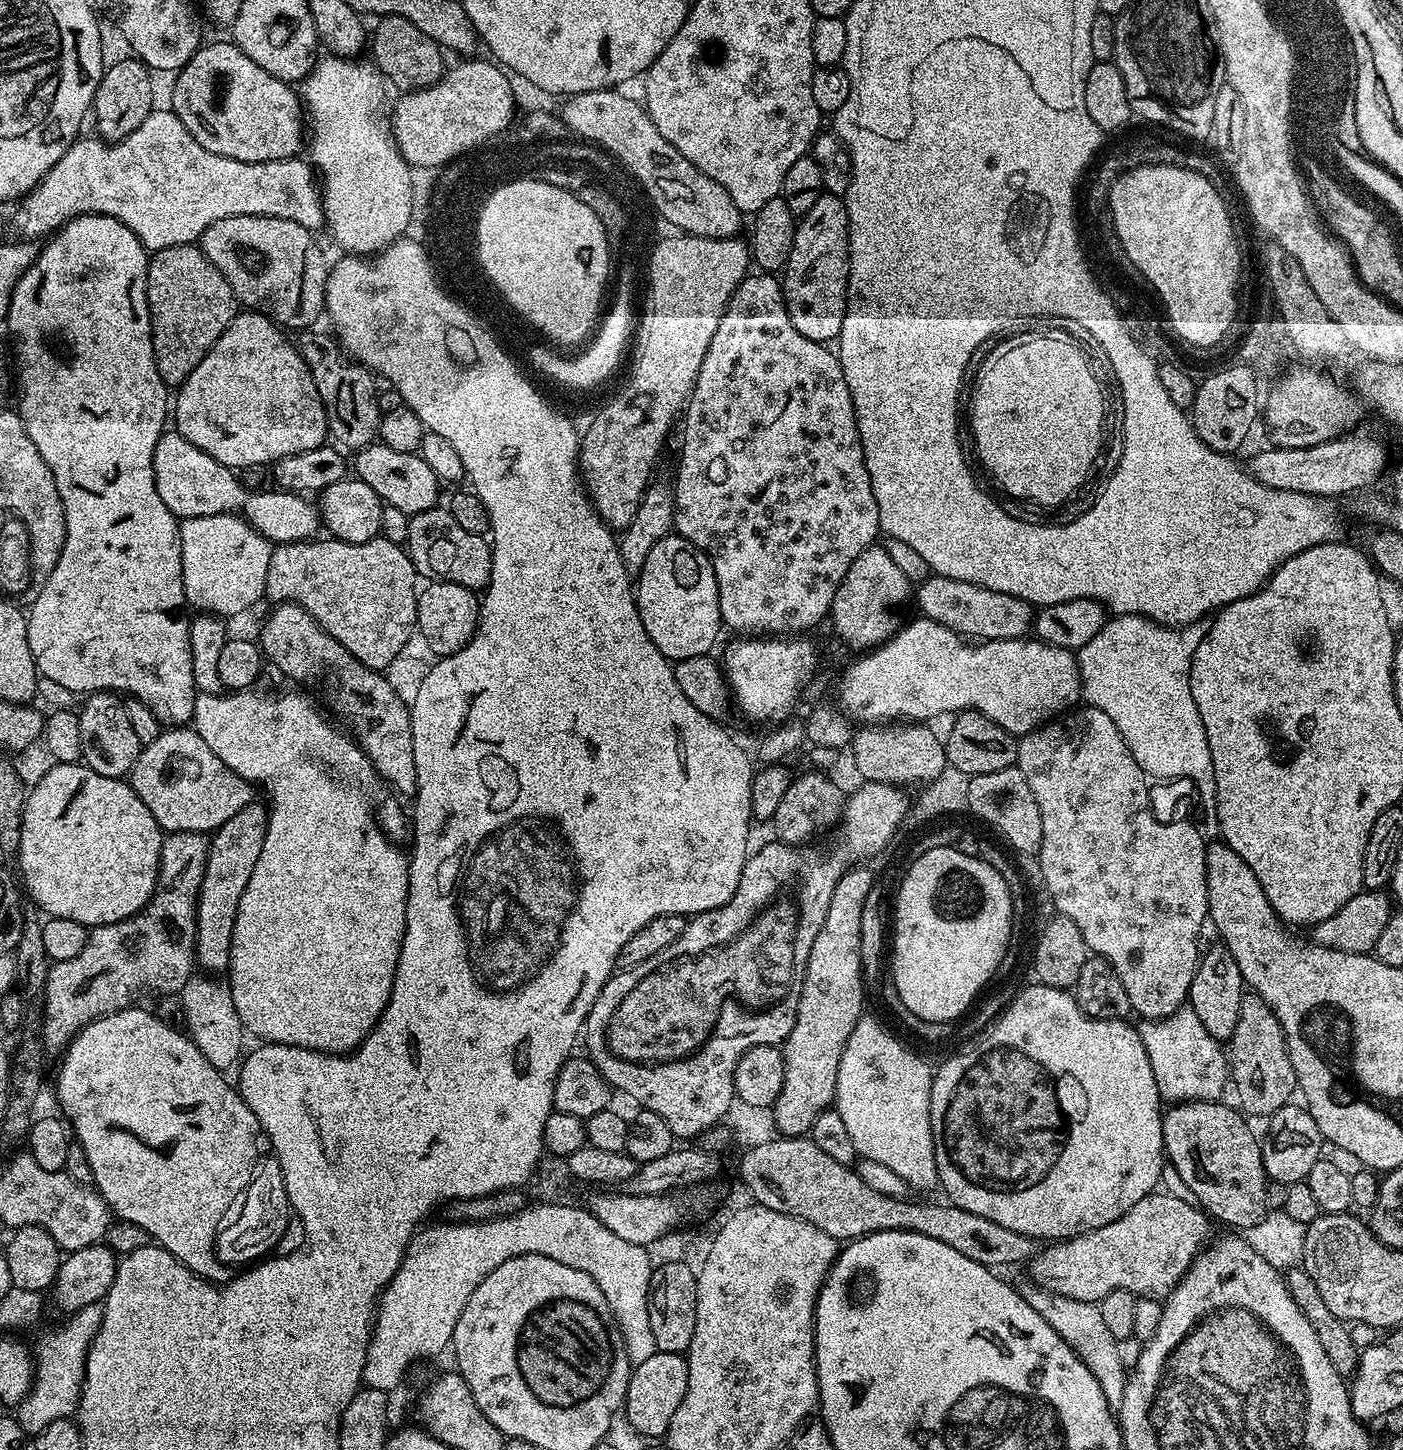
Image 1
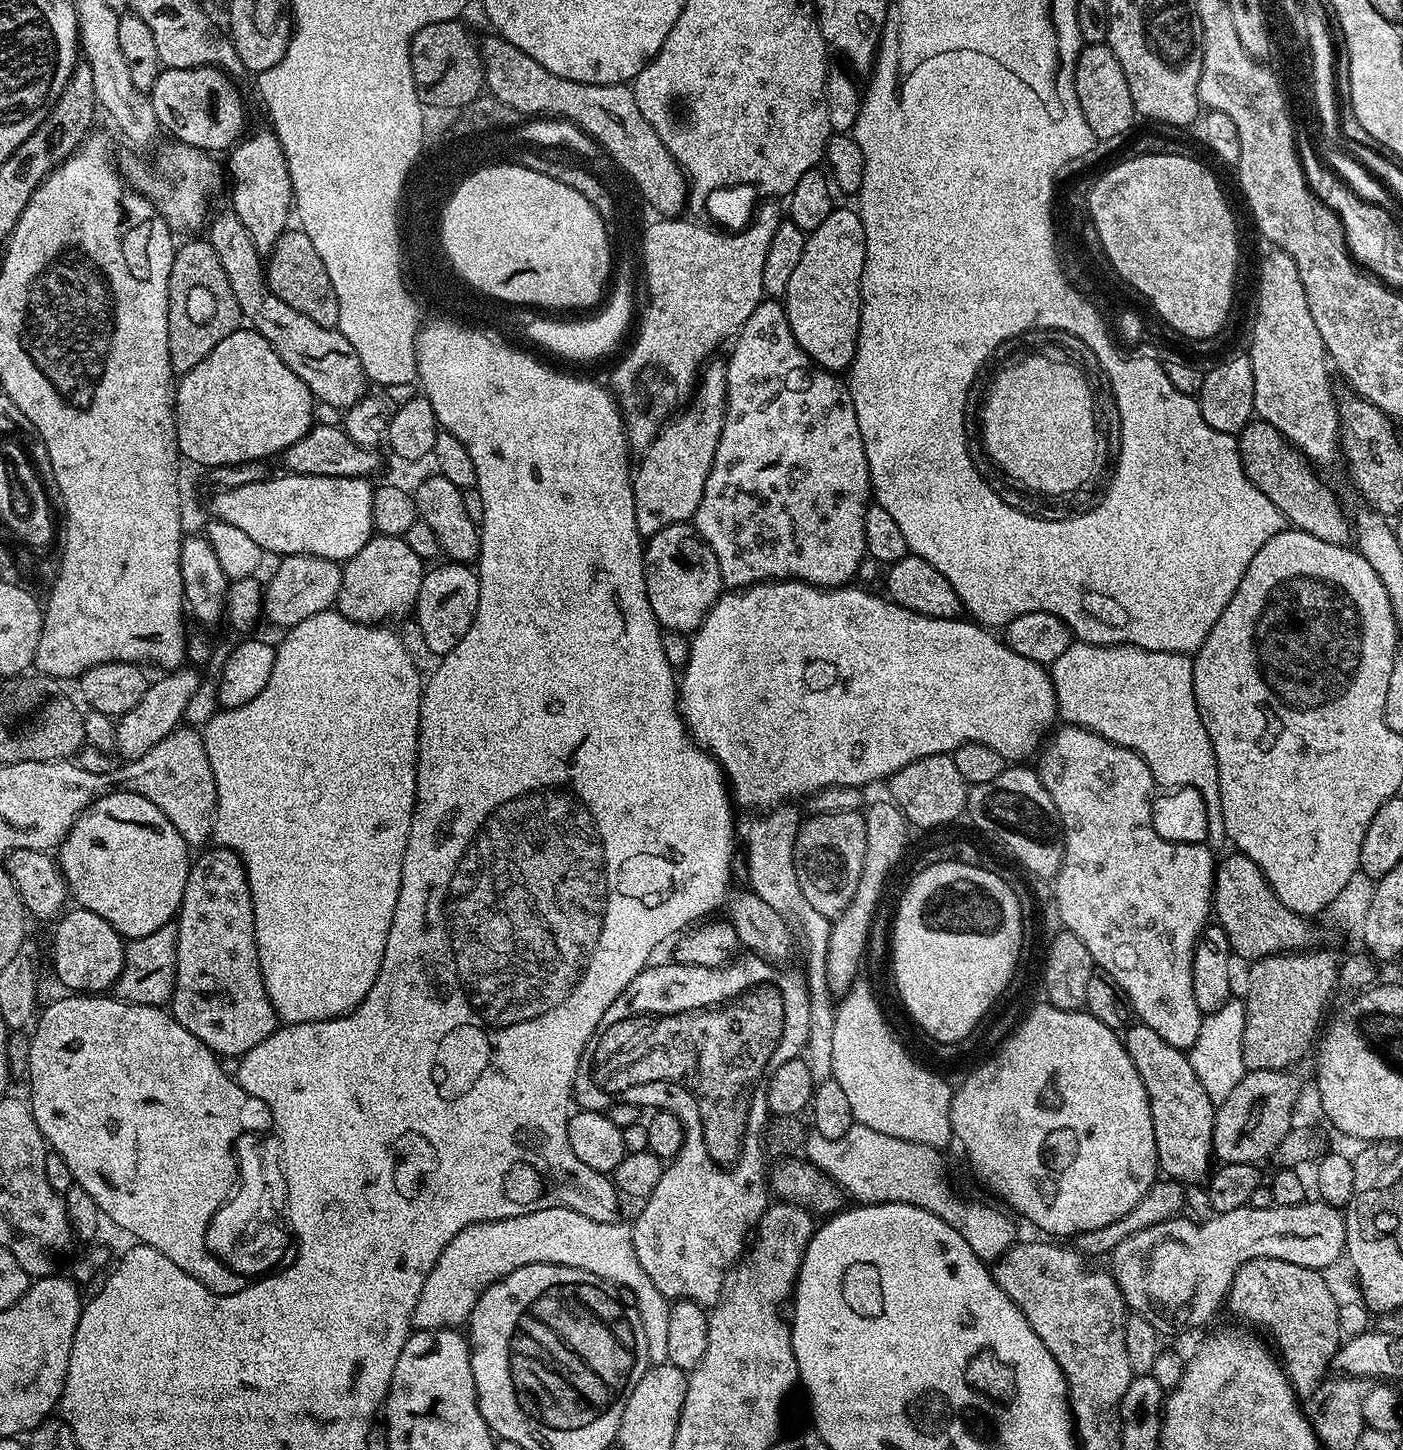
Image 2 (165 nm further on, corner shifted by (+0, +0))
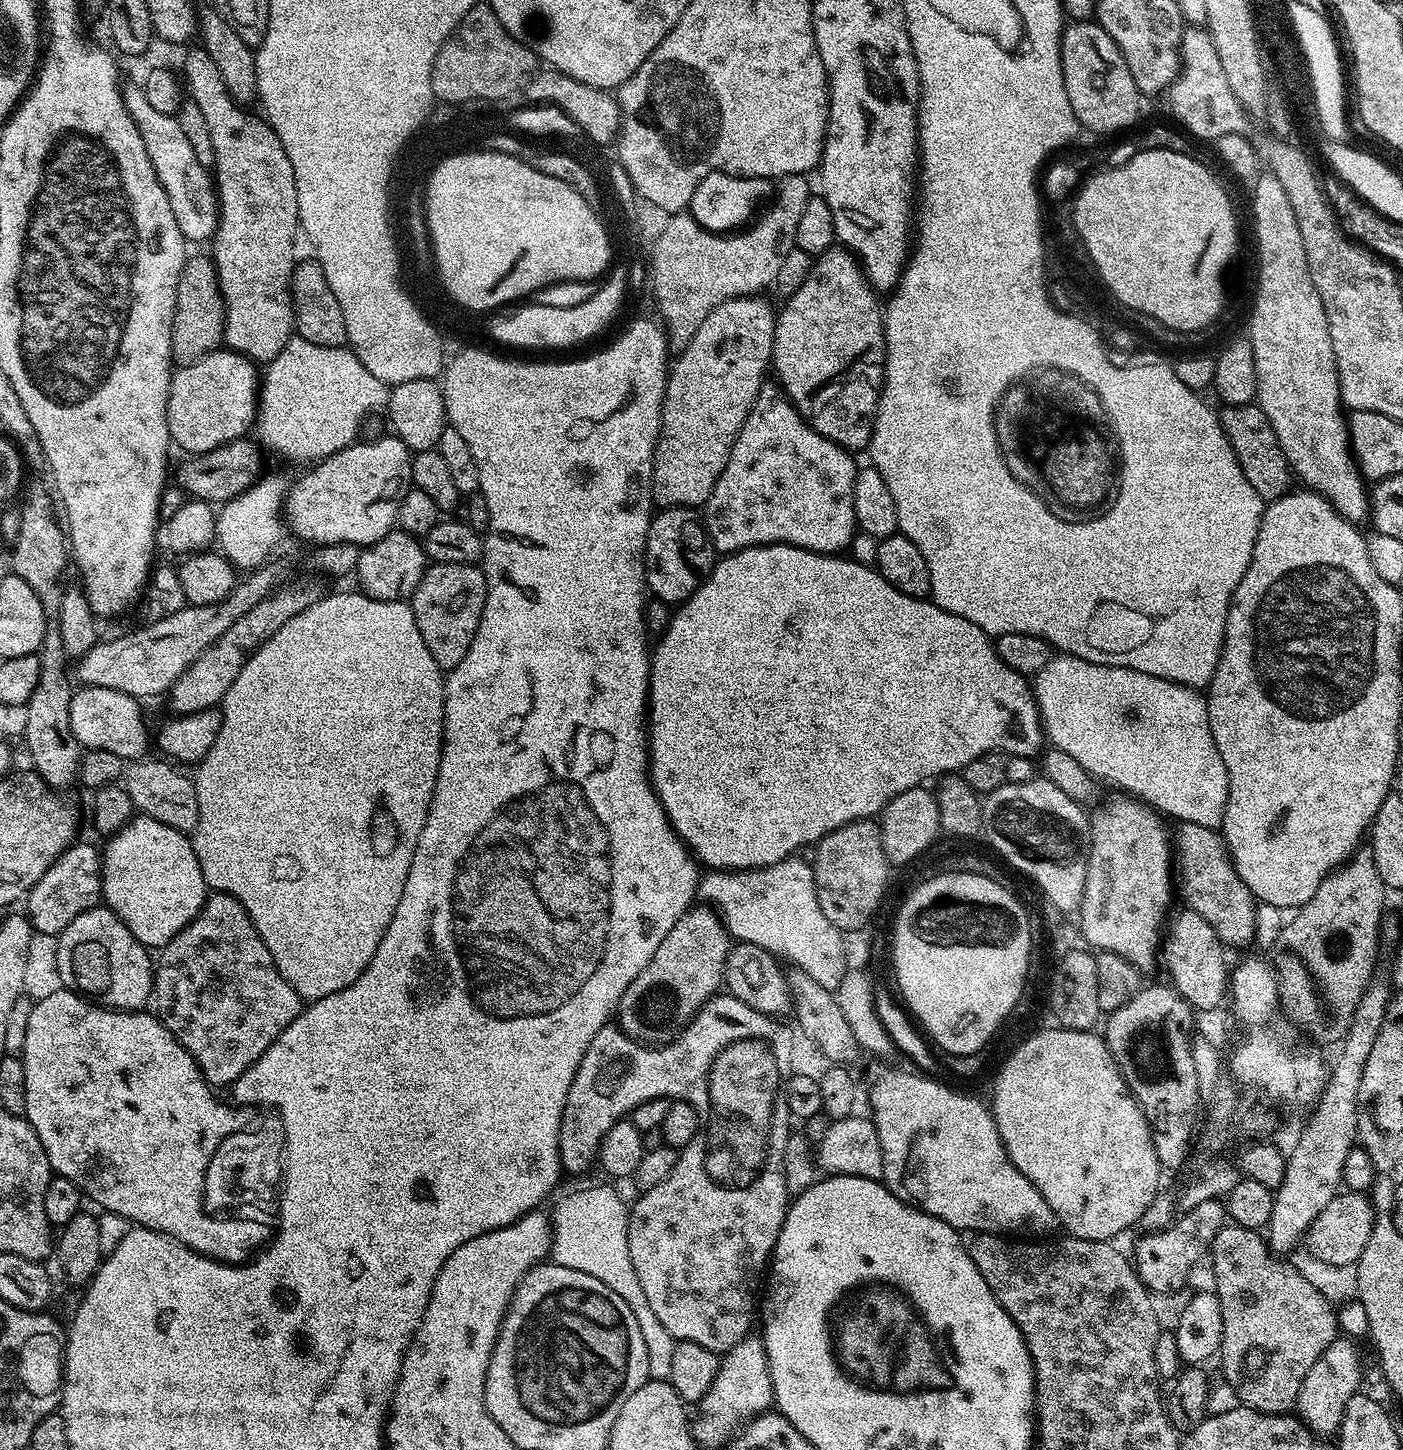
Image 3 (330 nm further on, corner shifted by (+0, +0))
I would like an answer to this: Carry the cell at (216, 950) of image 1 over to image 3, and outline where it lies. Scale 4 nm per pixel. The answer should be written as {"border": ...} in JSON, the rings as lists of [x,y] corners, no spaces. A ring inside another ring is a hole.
{"border":[[[212,892],[205,900],[200,913],[179,934],[170,938],[168,944],[159,949],[158,963],[155,965],[152,981],[152,1000],[154,1005],[156,1004],[155,1015],[160,1017],[166,1030],[170,1030],[170,1034],[175,1040],[192,1055],[194,1062],[200,1067],[200,1073],[204,1075],[204,1079],[213,1086],[219,1086],[219,1084],[231,1086],[276,1041],[278,1034],[282,1034],[282,1030],[286,1030],[286,1026],[290,1026],[290,1022],[294,1022],[294,1018],[298,1018],[298,1014],[302,1011],[300,996],[292,989],[290,982],[286,982],[286,978],[282,978],[278,966],[274,966],[274,958],[270,954],[270,950],[266,950],[266,942],[262,942],[258,930],[254,930],[254,922],[250,922],[250,914],[246,914],[246,910],[242,906],[242,902],[238,902],[238,898],[225,892]]]}

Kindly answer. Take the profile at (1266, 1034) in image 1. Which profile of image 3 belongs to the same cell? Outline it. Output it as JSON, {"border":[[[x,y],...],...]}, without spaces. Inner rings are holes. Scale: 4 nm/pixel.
{"border":[[[1360,850],[1355,853],[1354,858],[1340,865],[1333,870],[1329,876],[1314,890],[1314,898],[1306,902],[1301,908],[1295,909],[1292,921],[1281,930],[1276,936],[1276,952],[1280,955],[1280,964],[1278,963],[1278,983],[1280,986],[1280,999],[1285,1009],[1304,1007],[1304,1028],[1308,1032],[1313,1032],[1316,1036],[1333,1036],[1336,1042],[1343,1041],[1344,1035],[1348,1033],[1350,1022],[1354,1018],[1354,1010],[1362,998],[1364,991],[1368,989],[1369,984],[1373,983],[1372,967],[1376,964],[1376,939],[1379,941],[1382,936],[1382,917],[1385,915],[1384,895],[1386,889],[1378,870],[1372,861],[1372,853],[1368,850]]]}

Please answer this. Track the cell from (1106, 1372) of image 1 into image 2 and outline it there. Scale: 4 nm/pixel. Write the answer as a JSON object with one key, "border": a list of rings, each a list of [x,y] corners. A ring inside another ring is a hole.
{"border":[[[853,1123],[850,1130],[836,1139],[826,1139],[814,1130],[809,1131],[802,1152],[805,1159],[831,1177],[851,1199],[856,1198],[857,1203],[910,1204],[937,1214],[958,1230],[982,1261],[994,1262],[1017,1241],[1016,1228],[1004,1213],[962,1202],[954,1194],[945,1178],[943,1153],[937,1148],[910,1143]]]}

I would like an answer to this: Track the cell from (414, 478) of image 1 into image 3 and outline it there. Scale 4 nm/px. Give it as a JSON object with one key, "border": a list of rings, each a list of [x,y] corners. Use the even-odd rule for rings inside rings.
{"border":[[[250,438],[232,440],[229,444],[218,446],[209,452],[198,452],[187,457],[180,469],[175,469],[175,483],[191,499],[205,500],[213,506],[223,506],[228,501],[240,496],[260,479],[264,468],[264,456],[261,445]]]}

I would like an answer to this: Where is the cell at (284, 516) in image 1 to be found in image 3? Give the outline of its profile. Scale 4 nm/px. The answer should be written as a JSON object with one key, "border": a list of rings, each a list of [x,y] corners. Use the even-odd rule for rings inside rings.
{"border":[[[387,434],[388,436],[380,436],[377,440],[368,440],[365,444],[354,442],[350,447],[338,450],[334,454],[330,454],[324,460],[313,463],[311,465],[312,472],[308,472],[301,478],[297,484],[293,483],[286,493],[284,507],[282,509],[283,519],[286,521],[290,532],[296,536],[301,536],[304,540],[313,540],[316,546],[323,546],[336,543],[352,543],[359,546],[367,546],[378,542],[384,535],[393,531],[397,527],[396,515],[400,509],[402,498],[408,493],[408,489],[413,487],[412,483],[412,458],[414,453],[410,451],[406,445],[399,440],[395,434]]]}

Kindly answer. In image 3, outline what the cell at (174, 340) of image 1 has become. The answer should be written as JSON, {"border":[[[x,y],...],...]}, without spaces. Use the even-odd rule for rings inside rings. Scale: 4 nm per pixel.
{"border":[[[189,255],[184,261],[184,269],[180,275],[180,285],[176,291],[176,309],[172,319],[172,362],[173,365],[183,366],[198,362],[206,354],[217,351],[224,338],[224,299],[220,289],[220,279],[216,266],[207,255]]]}

